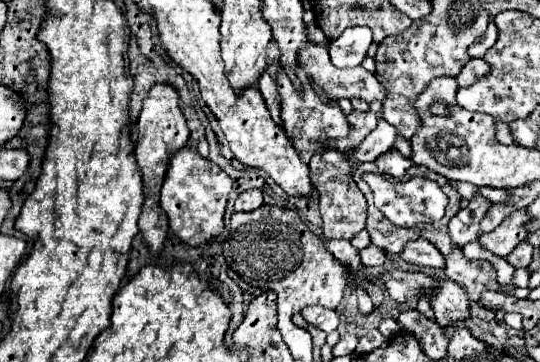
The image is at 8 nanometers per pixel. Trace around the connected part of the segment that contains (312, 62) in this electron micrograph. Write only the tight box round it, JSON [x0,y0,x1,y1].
[298,41,386,103]

